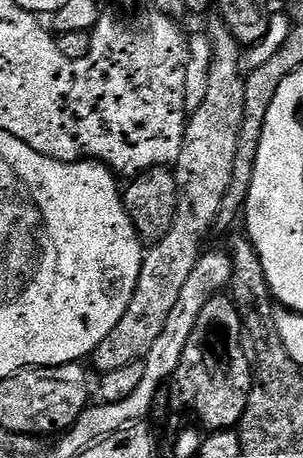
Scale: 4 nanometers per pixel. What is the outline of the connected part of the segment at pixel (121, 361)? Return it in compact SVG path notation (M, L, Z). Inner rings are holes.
M213 19L208 25L208 37L212 40L212 62L208 65L208 86L204 89L204 98L200 101L200 106L191 110L188 118L188 125L184 129L182 139L182 151L178 155L174 166L176 175L176 186L178 187L178 203L176 204L176 214L174 223L170 223L170 231L162 240L155 242L145 252L144 262L138 275L138 283L134 287L134 295L128 304L126 315L118 319L118 324L114 326L114 331L98 343L98 347L93 351L90 358L90 365L93 370L97 369L97 374L103 375L110 371L119 371L122 367L127 367L129 363L143 361L154 342L162 333L164 324L170 314L170 310L178 300L178 295L182 292L182 287L186 287L186 279L190 279L190 271L198 263L202 252L200 244L204 241L204 236L213 232L216 224L216 216L222 207L222 199L232 182L234 175L234 155L238 155L238 139L242 131L242 119L244 118L244 108L246 107L246 91L244 90L245 74L242 72L242 46L236 42L234 35L219 19Z

